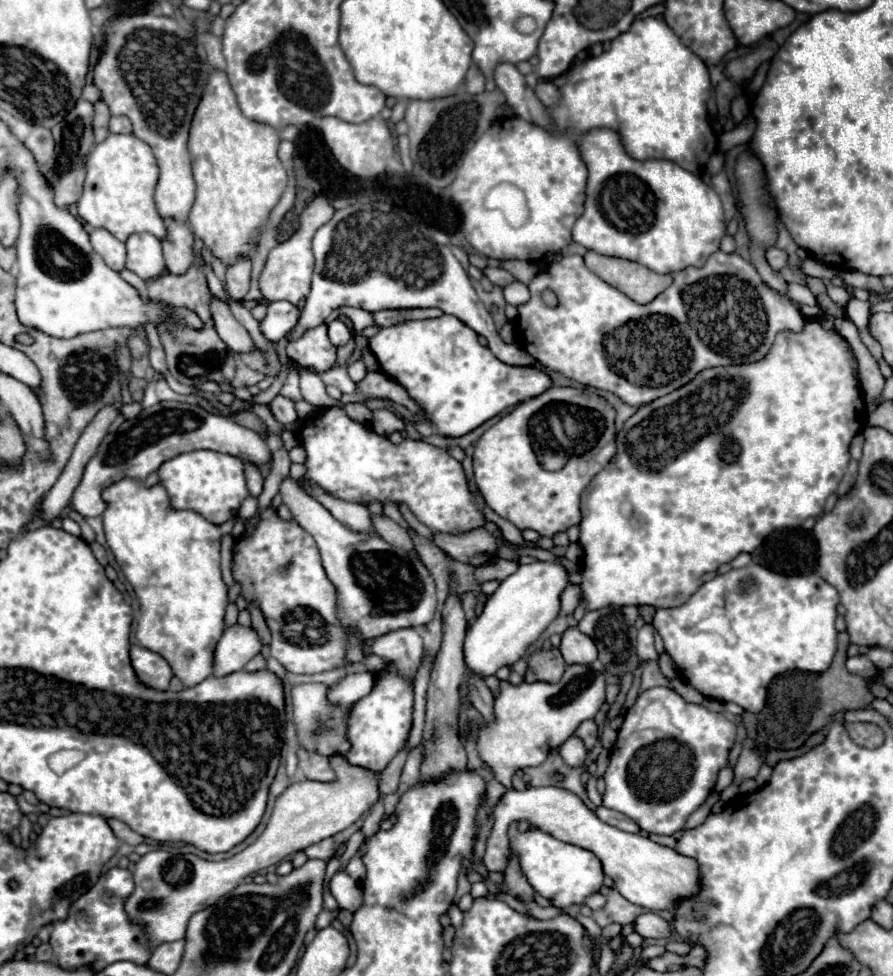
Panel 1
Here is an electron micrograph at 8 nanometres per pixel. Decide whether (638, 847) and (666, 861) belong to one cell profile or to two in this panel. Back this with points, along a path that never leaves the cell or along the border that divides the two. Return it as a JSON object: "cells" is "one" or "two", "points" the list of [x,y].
{"cells":"one","points":[[652,858]]}

